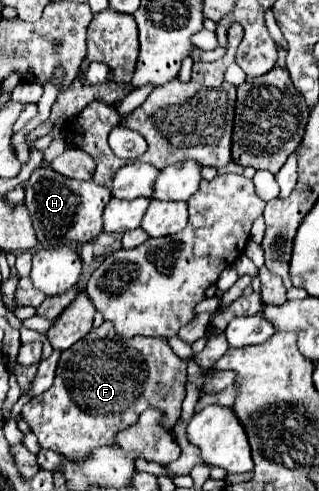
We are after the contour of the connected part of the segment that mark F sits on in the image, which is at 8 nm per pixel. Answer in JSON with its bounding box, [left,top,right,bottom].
[23,321,187,459]

